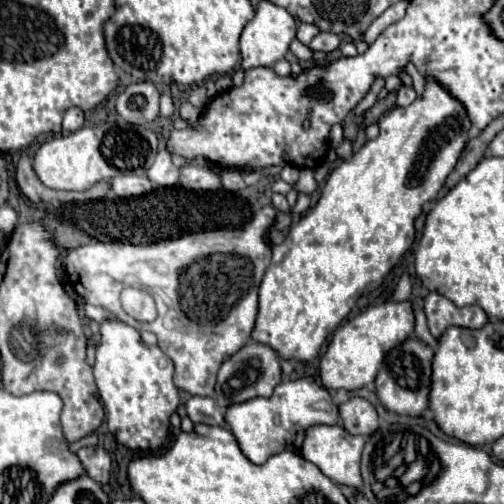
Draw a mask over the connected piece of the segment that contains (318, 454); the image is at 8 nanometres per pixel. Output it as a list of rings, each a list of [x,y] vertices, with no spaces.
[[[320,424],[320,426],[310,426],[306,430],[306,438],[300,452],[308,462],[316,464],[322,470],[322,474],[328,476],[332,482],[360,488],[362,486],[362,478],[360,478],[362,448],[364,448],[364,436],[352,436],[340,424],[332,424],[332,426]]]

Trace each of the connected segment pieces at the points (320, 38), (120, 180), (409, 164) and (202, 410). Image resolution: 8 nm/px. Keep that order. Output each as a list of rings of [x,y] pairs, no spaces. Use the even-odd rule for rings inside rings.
[[[320,32],[312,42],[310,50],[322,50],[322,52],[332,52],[340,46],[340,36],[334,32]]]
[[[116,176],[110,180],[110,190],[118,196],[140,196],[152,190],[152,182],[144,176]]]
[[[424,78],[424,94],[418,96],[410,106],[406,108],[400,108],[400,106],[394,106],[392,110],[384,112],[382,118],[378,120],[378,126],[380,126],[380,134],[378,138],[366,142],[358,152],[352,154],[350,160],[344,160],[338,168],[332,170],[332,174],[328,176],[326,180],[326,186],[322,190],[322,196],[318,200],[318,204],[304,214],[304,218],[300,218],[300,222],[296,222],[288,236],[284,238],[282,244],[274,246],[272,248],[272,264],[268,266],[266,274],[264,274],[264,280],[260,284],[260,310],[258,310],[258,318],[256,318],[256,326],[254,326],[254,332],[252,332],[252,340],[256,342],[264,342],[268,346],[272,346],[280,356],[284,358],[298,358],[298,360],[314,360],[320,352],[320,346],[326,342],[328,334],[336,330],[336,326],[350,314],[352,306],[356,304],[356,300],[366,294],[366,292],[372,292],[374,288],[378,288],[382,284],[382,280],[386,278],[386,274],[392,270],[392,266],[402,258],[402,254],[412,246],[414,242],[414,218],[420,214],[422,206],[430,200],[436,198],[436,194],[440,192],[440,188],[444,186],[446,182],[446,176],[454,170],[466,142],[468,142],[468,134],[470,134],[470,128],[472,128],[472,120],[468,118],[468,112],[464,110],[464,104],[458,100],[458,98],[452,98],[452,94],[448,90],[444,90],[444,86],[440,86],[440,82],[436,82],[434,78]]]
[[[192,396],[186,402],[186,412],[190,420],[208,424],[208,426],[226,426],[224,422],[224,412],[214,404],[212,398],[202,398],[202,396]]]

